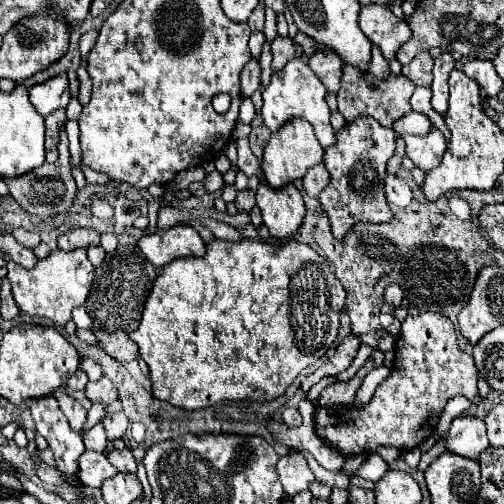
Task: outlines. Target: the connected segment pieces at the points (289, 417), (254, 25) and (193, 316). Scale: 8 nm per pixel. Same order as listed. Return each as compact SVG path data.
M286 407L286 409L282 411L282 421L284 421L288 427L302 425L302 417L300 417L298 409L294 409L294 407Z
M262 3L252 11L252 15L248 19L248 27L252 31L262 31L264 29L264 5Z
M294 237L282 243L266 243L266 241L256 241L256 239L240 239L236 243L230 241L220 241L214 239L206 245L206 255L204 257L188 257L188 259L176 259L168 267L162 267L160 275L154 281L152 293L144 305L142 319L136 331L132 331L130 339L136 341L140 349L140 357L146 361L150 369L150 381L152 381L152 395L168 401L176 407L188 407L188 409L202 409L208 405L216 405L222 401L238 401L238 399L252 399L252 401L270 401L280 397L290 383L298 377L298 373L316 363L332 345L332 341L338 335L338 319L344 309L344 287L336 279L332 265L318 255L310 245L296 241Z

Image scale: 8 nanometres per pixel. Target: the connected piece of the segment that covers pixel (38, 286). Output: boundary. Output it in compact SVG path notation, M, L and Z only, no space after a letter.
M78 247L74 251L60 251L54 249L46 259L38 259L34 269L24 269L14 261L6 263L8 279L12 283L12 295L16 305L26 315L36 315L54 321L56 325L64 327L72 319L72 311L84 305L94 277L94 267L88 261L86 249Z

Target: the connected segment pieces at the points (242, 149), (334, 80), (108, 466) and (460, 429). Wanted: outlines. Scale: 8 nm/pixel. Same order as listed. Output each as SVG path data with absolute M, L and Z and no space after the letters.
M238 139L236 145L238 145L238 167L240 167L240 171L244 175L248 175L248 177L252 177L252 175L260 177L262 175L262 167L260 167L260 161L250 151L248 139Z
M320 49L316 51L310 61L310 69L318 75L318 79L324 83L324 87L332 93L340 89L340 77L342 77L342 59L332 49Z
M84 451L78 463L80 463L80 479L86 487L100 487L106 479L118 473L104 453Z
M464 415L452 421L452 427L448 431L448 451L456 451L456 455L478 459L478 455L490 445L486 437L484 419Z

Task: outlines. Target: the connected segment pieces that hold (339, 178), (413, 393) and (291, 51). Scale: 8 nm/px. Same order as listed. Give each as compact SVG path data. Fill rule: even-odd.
M368 117L354 119L336 131L336 143L324 151L324 165L330 173L330 185L318 197L322 209L330 217L332 233L336 239L342 239L356 221L384 223L392 217L384 197L384 175L386 161L392 157L394 147L394 131L390 127L380 127L380 123Z
M440 313L408 317L402 321L402 331L396 343L394 369L390 377L376 389L374 397L364 407L318 407L314 413L314 431L322 441L346 457L374 453L384 445L408 451L434 433L438 415L450 397L464 395L472 403L480 401L476 381L478 371L474 367L474 359L458 351L456 331L448 317Z
M274 37L272 41L272 71L280 71L290 59L300 57L302 55L302 47L294 43L294 39L290 37Z

